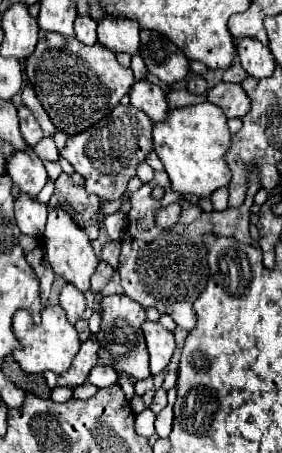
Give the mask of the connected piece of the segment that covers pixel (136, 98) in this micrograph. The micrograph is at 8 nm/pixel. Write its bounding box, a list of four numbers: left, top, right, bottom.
[129,81,169,123]

